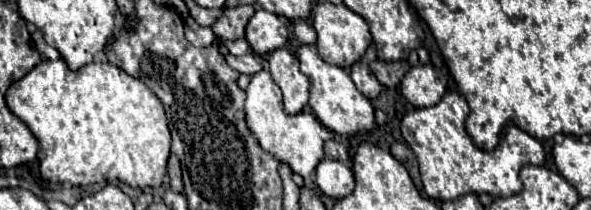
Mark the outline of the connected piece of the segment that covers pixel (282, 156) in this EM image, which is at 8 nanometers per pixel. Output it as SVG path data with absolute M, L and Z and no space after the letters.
M262 68L260 72L256 72L250 78L250 84L246 86L244 112L246 112L248 130L256 136L262 150L266 150L276 160L290 166L290 170L294 174L300 174L304 180L310 180L318 162L326 156L322 146L326 140L332 138L332 132L328 128L324 128L316 120L316 116L310 112L300 112L296 116L288 116L282 108L280 88L274 84L274 80L266 68Z

